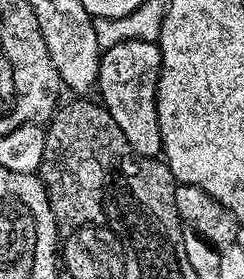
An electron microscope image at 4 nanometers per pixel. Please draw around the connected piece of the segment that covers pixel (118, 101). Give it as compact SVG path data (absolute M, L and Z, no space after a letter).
M126 39L113 43L101 53L96 90L101 91L100 102L115 117L115 125L123 129L123 137L148 159L158 158L161 150L161 130L157 116L157 78L161 72L161 48L148 39Z

